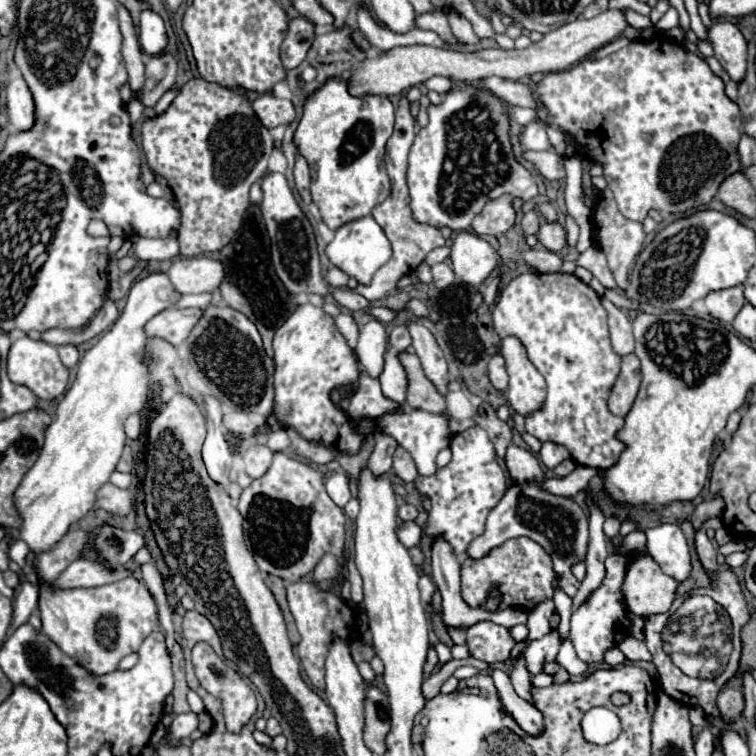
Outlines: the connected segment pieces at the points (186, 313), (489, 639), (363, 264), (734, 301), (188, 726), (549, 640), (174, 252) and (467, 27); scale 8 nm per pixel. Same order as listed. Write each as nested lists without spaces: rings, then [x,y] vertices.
[[[169,307],[161,313],[157,313],[153,319],[149,319],[149,323],[145,325],[145,333],[149,337],[159,337],[169,341],[171,345],[179,347],[189,331],[195,327],[195,323],[201,317],[201,309],[175,309]]]
[[[481,621],[467,629],[467,647],[473,657],[493,665],[511,657],[515,641],[509,635],[509,629],[493,621]]]
[[[367,215],[367,217],[361,217],[361,219],[349,221],[349,223],[345,223],[343,227],[339,227],[335,231],[335,239],[327,245],[327,257],[335,267],[339,267],[347,275],[355,277],[359,283],[369,283],[373,273],[383,263],[389,261],[391,243],[385,235],[385,231],[381,229],[381,225],[371,215]]]
[[[731,287],[731,289],[721,289],[721,291],[711,291],[705,297],[705,305],[711,313],[711,317],[715,317],[717,321],[723,323],[731,323],[737,313],[741,311],[741,307],[745,305],[745,295],[743,295],[743,287]]]
[[[195,713],[177,715],[177,717],[173,717],[171,729],[169,729],[169,739],[171,739],[173,743],[181,743],[181,741],[185,741],[195,729],[197,729],[197,715],[195,715]]]
[[[551,631],[547,633],[543,639],[537,639],[537,641],[531,641],[525,649],[525,663],[527,663],[527,671],[531,675],[537,675],[537,673],[543,673],[543,665],[553,661],[559,653],[559,633],[557,631]]]
[[[141,237],[133,245],[133,253],[137,259],[145,259],[145,261],[169,261],[179,257],[179,243],[177,239],[171,237],[165,239]]]
[[[457,13],[451,15],[451,27],[453,27],[453,35],[457,37],[459,43],[477,43],[479,41],[479,37],[475,35],[471,23],[465,17],[457,15]]]

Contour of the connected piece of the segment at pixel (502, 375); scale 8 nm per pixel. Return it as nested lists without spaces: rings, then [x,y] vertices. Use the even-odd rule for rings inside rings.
[[[497,353],[491,361],[489,361],[489,379],[491,379],[491,385],[497,389],[497,391],[507,391],[507,371],[505,371],[505,361],[501,357],[501,353]]]

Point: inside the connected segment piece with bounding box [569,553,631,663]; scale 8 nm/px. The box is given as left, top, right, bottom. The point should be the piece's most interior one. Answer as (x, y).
(601, 621)

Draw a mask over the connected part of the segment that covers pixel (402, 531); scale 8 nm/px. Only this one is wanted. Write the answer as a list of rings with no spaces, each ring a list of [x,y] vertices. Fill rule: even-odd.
[[[405,521],[405,523],[401,523],[397,527],[397,537],[401,539],[401,543],[405,547],[419,545],[421,543],[421,535],[423,535],[423,529],[417,523],[413,523],[413,521]]]

